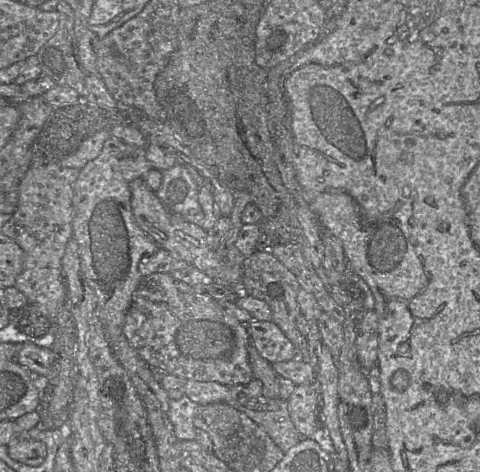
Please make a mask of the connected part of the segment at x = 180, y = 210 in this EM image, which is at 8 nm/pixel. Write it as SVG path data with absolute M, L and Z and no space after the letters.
M179 163L161 172L162 182L156 196L167 209L202 227L204 214L198 202L199 186L191 173Z

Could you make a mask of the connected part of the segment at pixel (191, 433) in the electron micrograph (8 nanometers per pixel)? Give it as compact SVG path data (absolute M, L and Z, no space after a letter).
M186 394L178 400L169 399L168 404L167 415L173 424L176 437L181 441L195 440L194 416L199 405Z

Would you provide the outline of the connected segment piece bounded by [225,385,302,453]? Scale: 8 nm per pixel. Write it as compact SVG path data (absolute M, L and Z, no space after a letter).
M233 385L229 386L225 402L261 426L285 453L302 439L290 418L285 400L252 396L245 385Z

